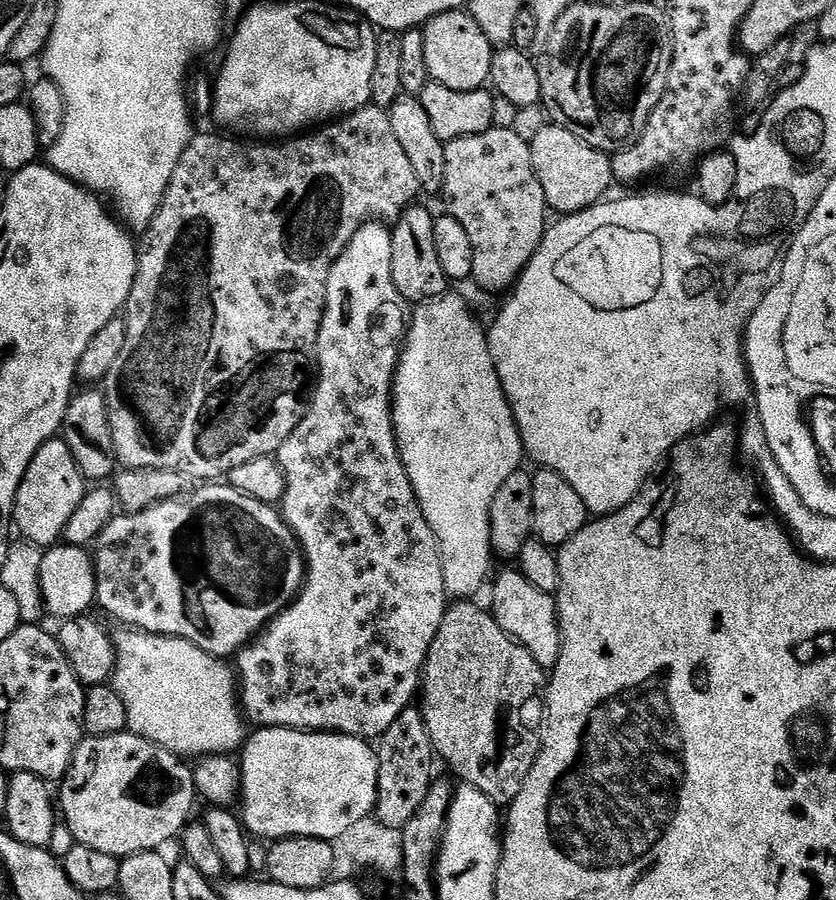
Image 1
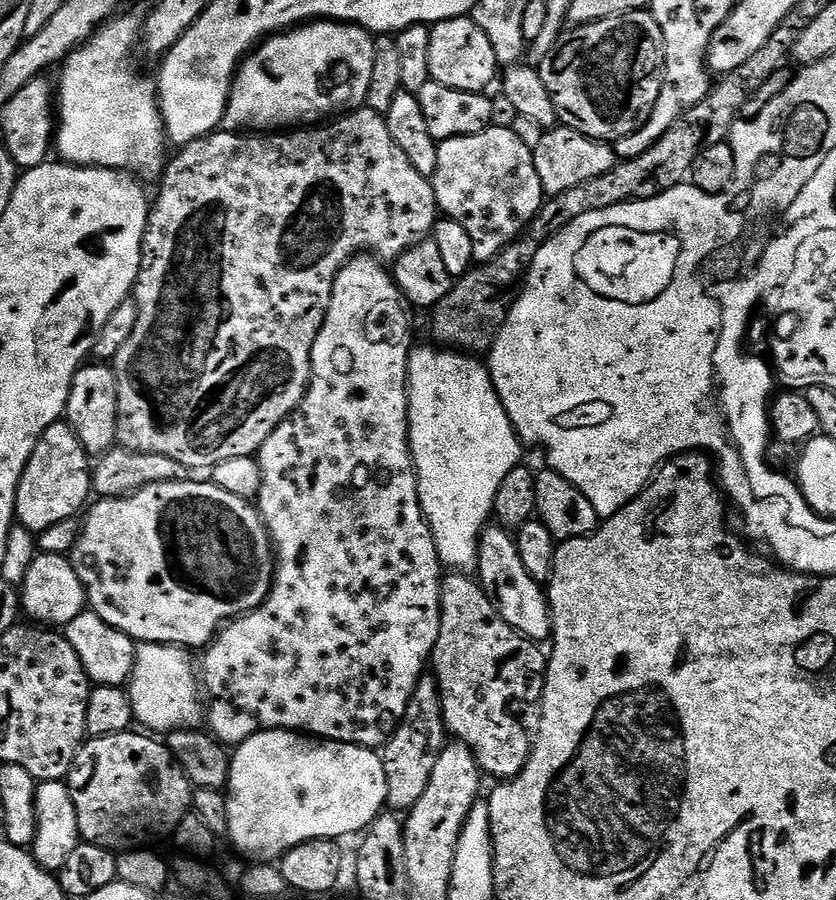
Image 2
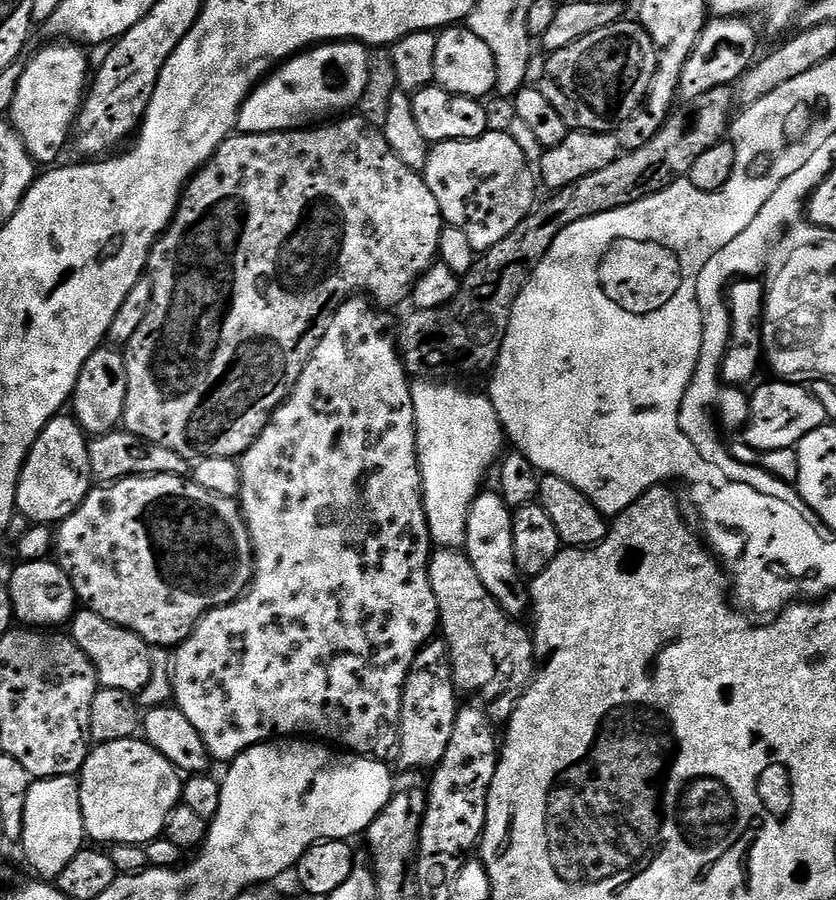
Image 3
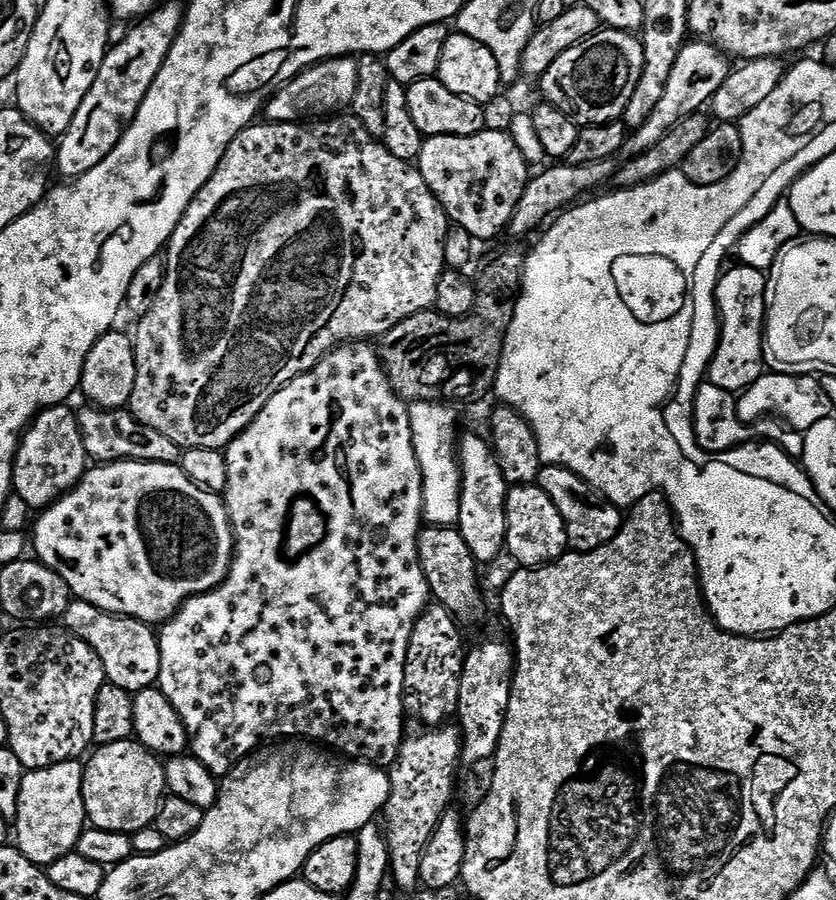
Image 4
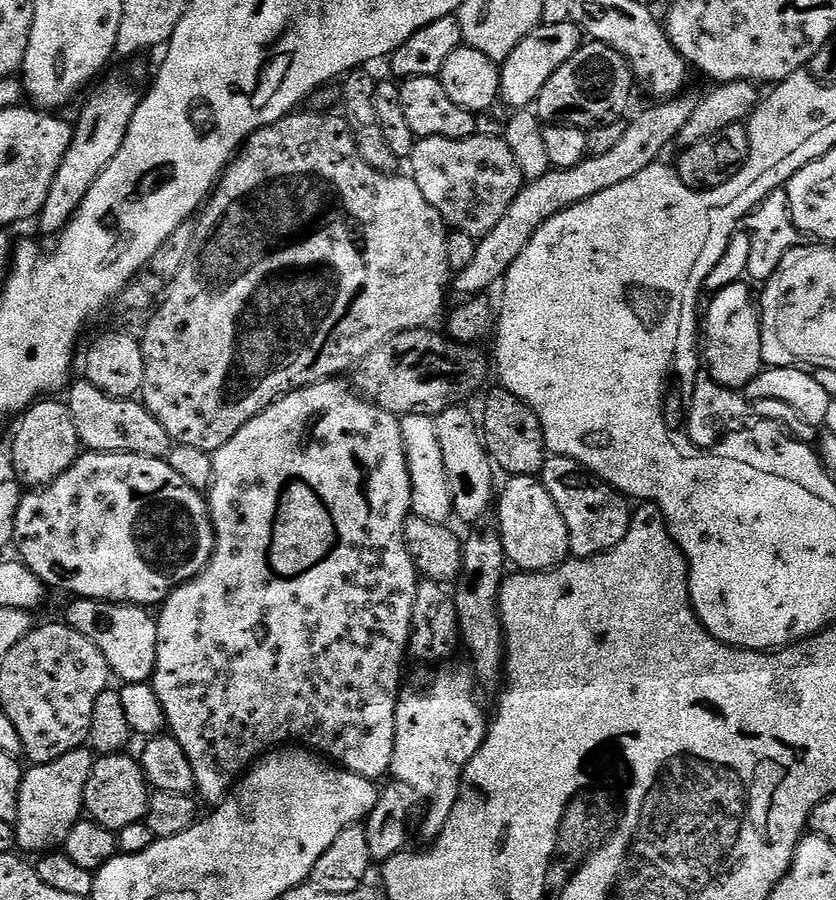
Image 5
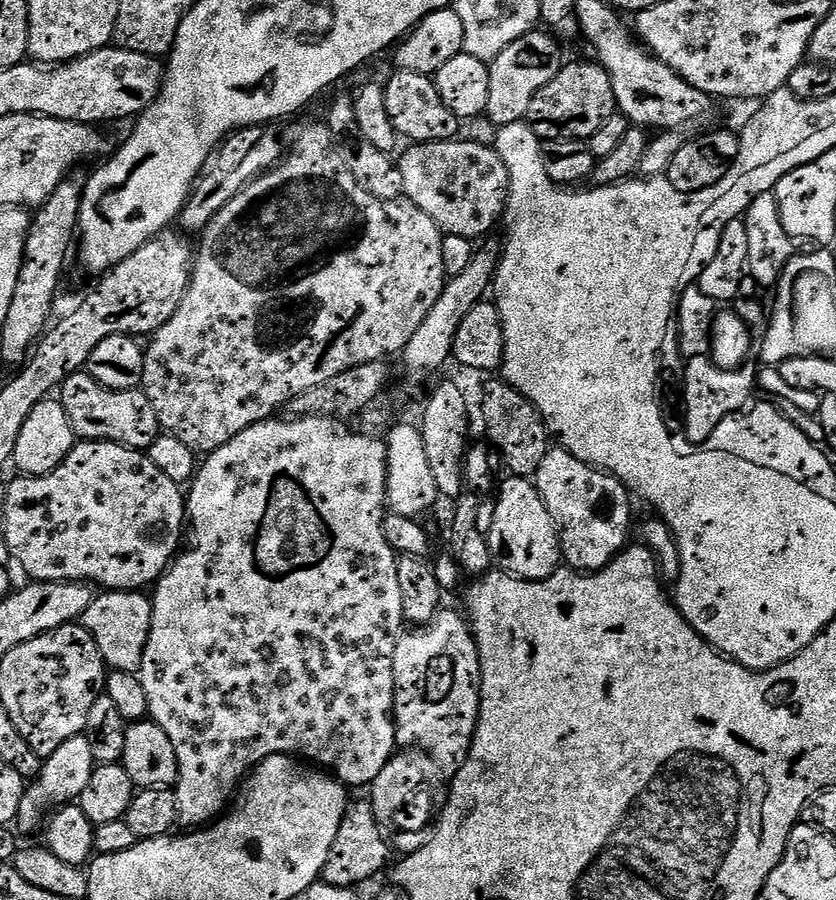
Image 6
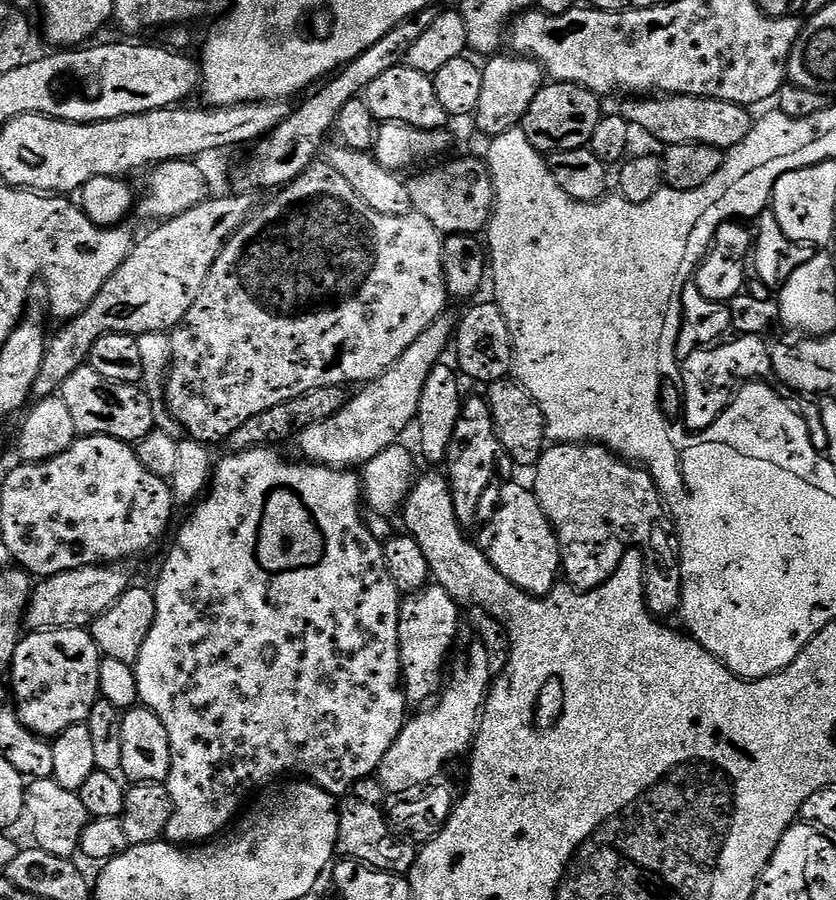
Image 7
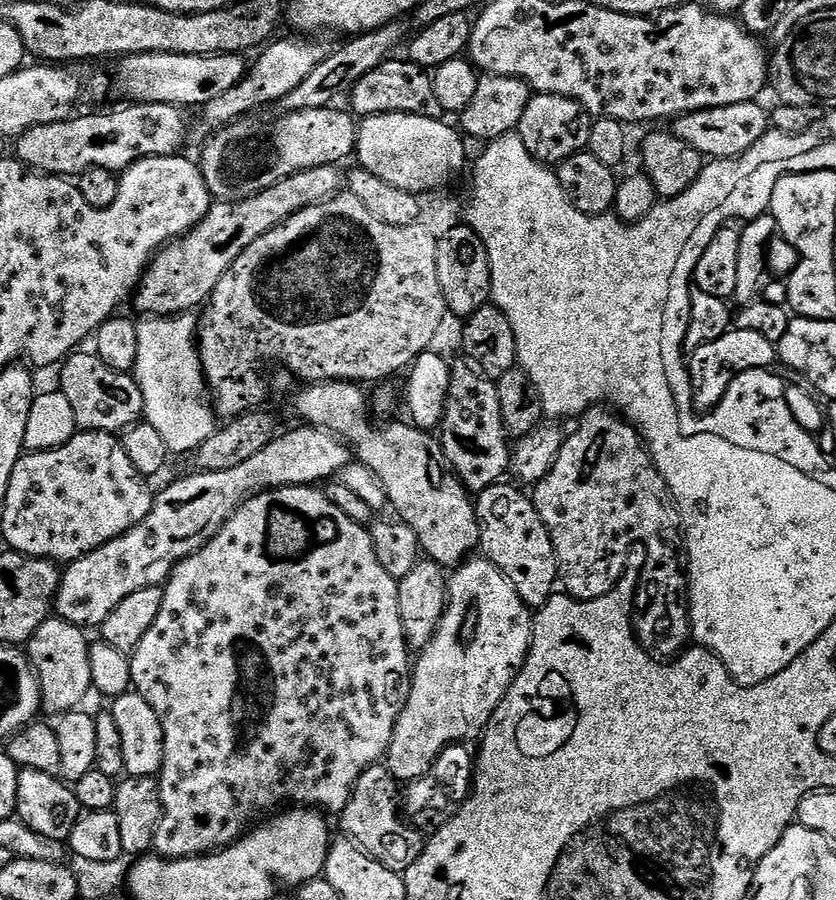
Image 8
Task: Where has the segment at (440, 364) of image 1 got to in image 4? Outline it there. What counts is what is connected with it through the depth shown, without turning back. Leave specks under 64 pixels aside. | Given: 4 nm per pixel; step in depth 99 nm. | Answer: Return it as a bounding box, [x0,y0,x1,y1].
[409,402,460,528]

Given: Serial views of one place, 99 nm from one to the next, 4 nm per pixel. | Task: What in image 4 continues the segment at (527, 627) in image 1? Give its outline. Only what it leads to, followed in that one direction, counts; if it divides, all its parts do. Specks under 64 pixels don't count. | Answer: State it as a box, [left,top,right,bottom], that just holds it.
[458,432,510,566]

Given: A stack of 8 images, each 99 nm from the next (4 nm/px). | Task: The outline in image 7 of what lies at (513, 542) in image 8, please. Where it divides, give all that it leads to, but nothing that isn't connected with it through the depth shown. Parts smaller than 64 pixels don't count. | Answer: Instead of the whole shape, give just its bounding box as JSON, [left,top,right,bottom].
[478,485,562,596]

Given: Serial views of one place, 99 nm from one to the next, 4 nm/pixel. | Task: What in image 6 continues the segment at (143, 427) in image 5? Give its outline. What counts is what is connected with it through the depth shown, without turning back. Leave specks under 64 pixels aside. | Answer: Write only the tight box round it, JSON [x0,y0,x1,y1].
[58,370,162,450]

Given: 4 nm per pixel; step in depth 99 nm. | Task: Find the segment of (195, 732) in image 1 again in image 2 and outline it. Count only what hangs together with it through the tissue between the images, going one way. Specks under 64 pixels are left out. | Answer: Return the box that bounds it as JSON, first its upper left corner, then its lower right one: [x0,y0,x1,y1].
[126,644,202,734]

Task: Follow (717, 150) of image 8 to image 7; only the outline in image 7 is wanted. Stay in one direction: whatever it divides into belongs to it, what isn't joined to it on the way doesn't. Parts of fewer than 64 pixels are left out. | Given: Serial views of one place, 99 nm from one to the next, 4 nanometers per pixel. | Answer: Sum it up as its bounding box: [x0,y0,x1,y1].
[619,94,754,150]

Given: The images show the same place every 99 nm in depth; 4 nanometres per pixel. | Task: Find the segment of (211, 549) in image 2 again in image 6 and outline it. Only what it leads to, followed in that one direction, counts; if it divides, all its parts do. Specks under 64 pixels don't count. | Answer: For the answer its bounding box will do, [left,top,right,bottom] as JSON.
[6,440,186,592]

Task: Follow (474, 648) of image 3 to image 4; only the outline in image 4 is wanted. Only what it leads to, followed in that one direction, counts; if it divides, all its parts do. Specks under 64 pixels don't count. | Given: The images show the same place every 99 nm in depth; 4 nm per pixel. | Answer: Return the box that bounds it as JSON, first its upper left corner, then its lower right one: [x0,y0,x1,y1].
[418,527,484,625]

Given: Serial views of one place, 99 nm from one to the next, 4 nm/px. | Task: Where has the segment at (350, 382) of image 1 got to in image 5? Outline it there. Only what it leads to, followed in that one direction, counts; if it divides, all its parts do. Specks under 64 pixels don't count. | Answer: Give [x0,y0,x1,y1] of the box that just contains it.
[150,379,418,806]

